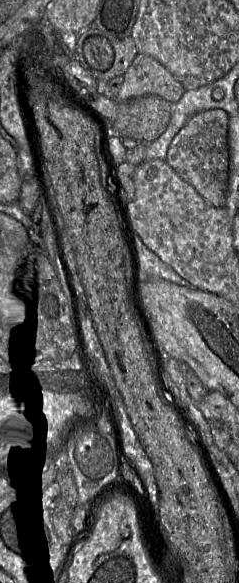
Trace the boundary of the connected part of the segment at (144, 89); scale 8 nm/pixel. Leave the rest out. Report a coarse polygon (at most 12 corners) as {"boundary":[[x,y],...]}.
{"boundary":[[137,53],[114,99],[155,95],[172,104],[185,92],[159,61]]}

